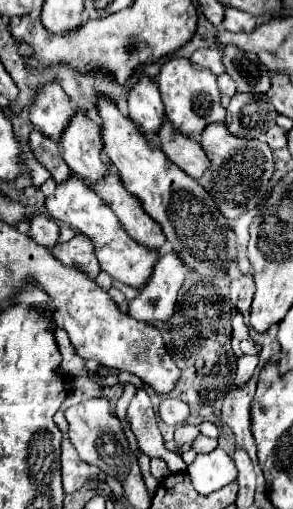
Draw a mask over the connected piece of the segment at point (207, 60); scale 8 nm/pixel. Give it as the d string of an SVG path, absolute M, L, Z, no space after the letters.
M201 48L201 50L193 52L191 62L197 64L197 66L201 66L201 68L211 70L215 76L219 76L219 74L225 72L225 66L223 66L223 52L221 52L219 48Z

